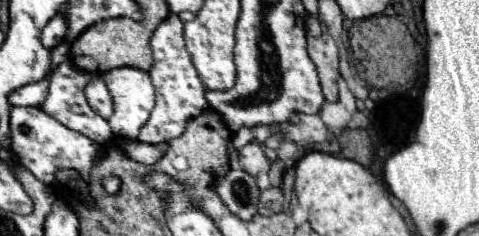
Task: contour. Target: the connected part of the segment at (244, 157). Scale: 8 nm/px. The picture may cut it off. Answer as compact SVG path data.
M250 141L248 145L244 145L240 151L238 151L238 159L240 159L240 165L246 173L250 173L252 177L262 173L262 171L270 171L270 161L264 153L264 149L256 143L256 141Z

